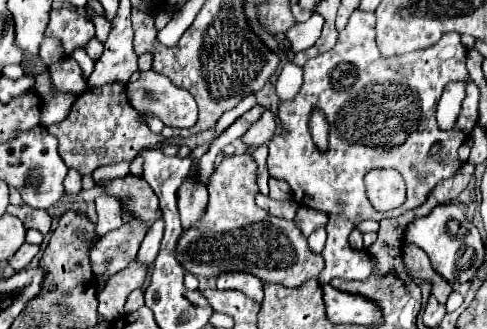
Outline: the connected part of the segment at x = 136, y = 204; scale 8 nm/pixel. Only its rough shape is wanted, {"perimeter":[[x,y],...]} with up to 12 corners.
{"perimeter":[[143,177],[103,183],[109,195],[129,193],[129,211],[153,225],[161,217],[157,195]]}

